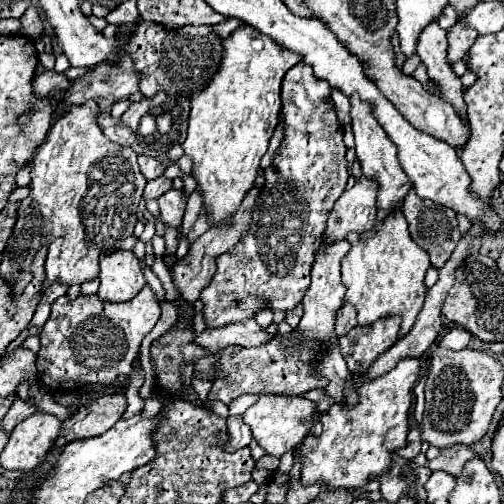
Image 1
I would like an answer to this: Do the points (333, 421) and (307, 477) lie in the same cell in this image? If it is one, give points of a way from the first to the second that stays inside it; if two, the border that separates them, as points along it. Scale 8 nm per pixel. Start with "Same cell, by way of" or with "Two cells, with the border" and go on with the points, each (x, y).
Same cell, by way of (328, 450), (321, 467)

